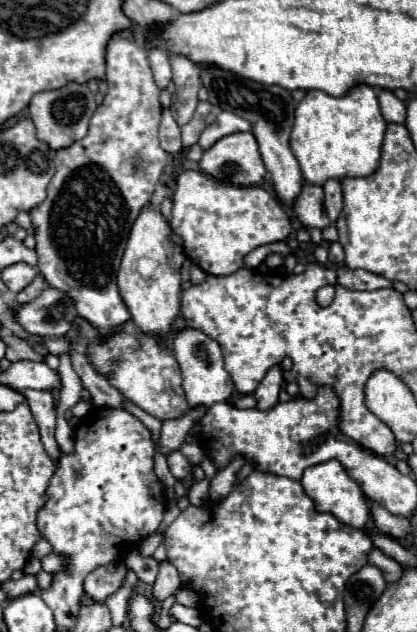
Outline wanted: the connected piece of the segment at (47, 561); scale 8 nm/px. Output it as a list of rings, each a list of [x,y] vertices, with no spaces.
[[[49,553],[41,559],[41,567],[47,571],[47,573],[55,573],[55,571],[61,571],[65,567],[65,559],[55,555],[55,553]]]

